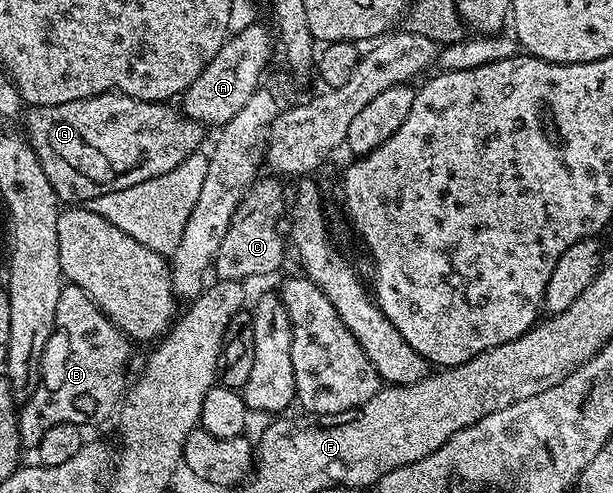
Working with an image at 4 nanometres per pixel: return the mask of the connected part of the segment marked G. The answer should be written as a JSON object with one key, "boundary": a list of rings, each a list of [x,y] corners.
{"boundary":[[[118,92],[73,100],[69,104],[32,106],[25,114],[25,134],[34,146],[37,160],[41,160],[41,168],[45,168],[45,176],[49,176],[49,184],[53,184],[60,203],[87,204],[95,197],[121,192],[142,181],[169,173],[200,149],[204,127],[187,117],[182,109],[175,107],[174,110],[171,106],[174,105],[167,102],[146,102]]]}

